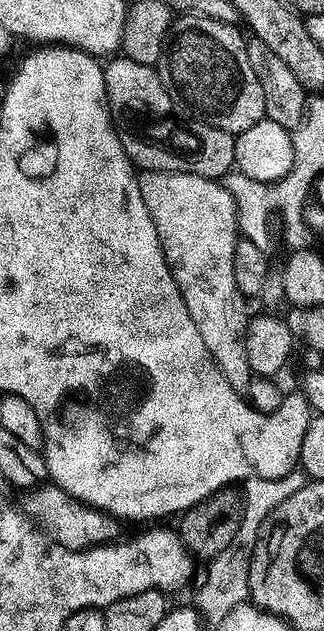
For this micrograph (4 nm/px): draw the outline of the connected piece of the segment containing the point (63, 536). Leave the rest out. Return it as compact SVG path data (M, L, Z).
M44 484L27 497L30 498L24 501L26 512L30 514L34 524L60 547L85 551L94 549L98 545L108 545L119 540L119 518L84 503L80 497L68 495L68 491L64 491L59 485Z

